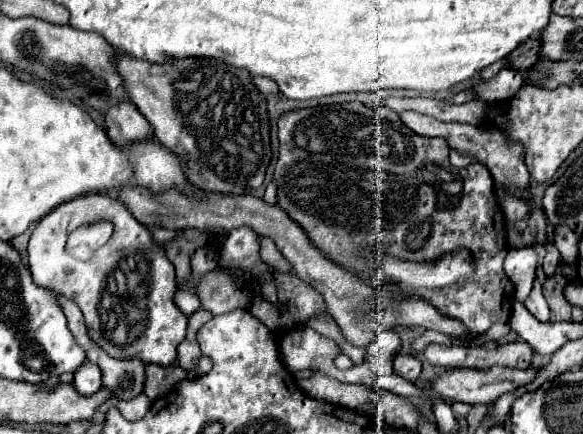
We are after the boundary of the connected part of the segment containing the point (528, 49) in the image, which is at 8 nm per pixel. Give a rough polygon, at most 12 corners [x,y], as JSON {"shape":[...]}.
{"shape":[[541,38],[525,40],[507,56],[515,70],[537,64]]}

